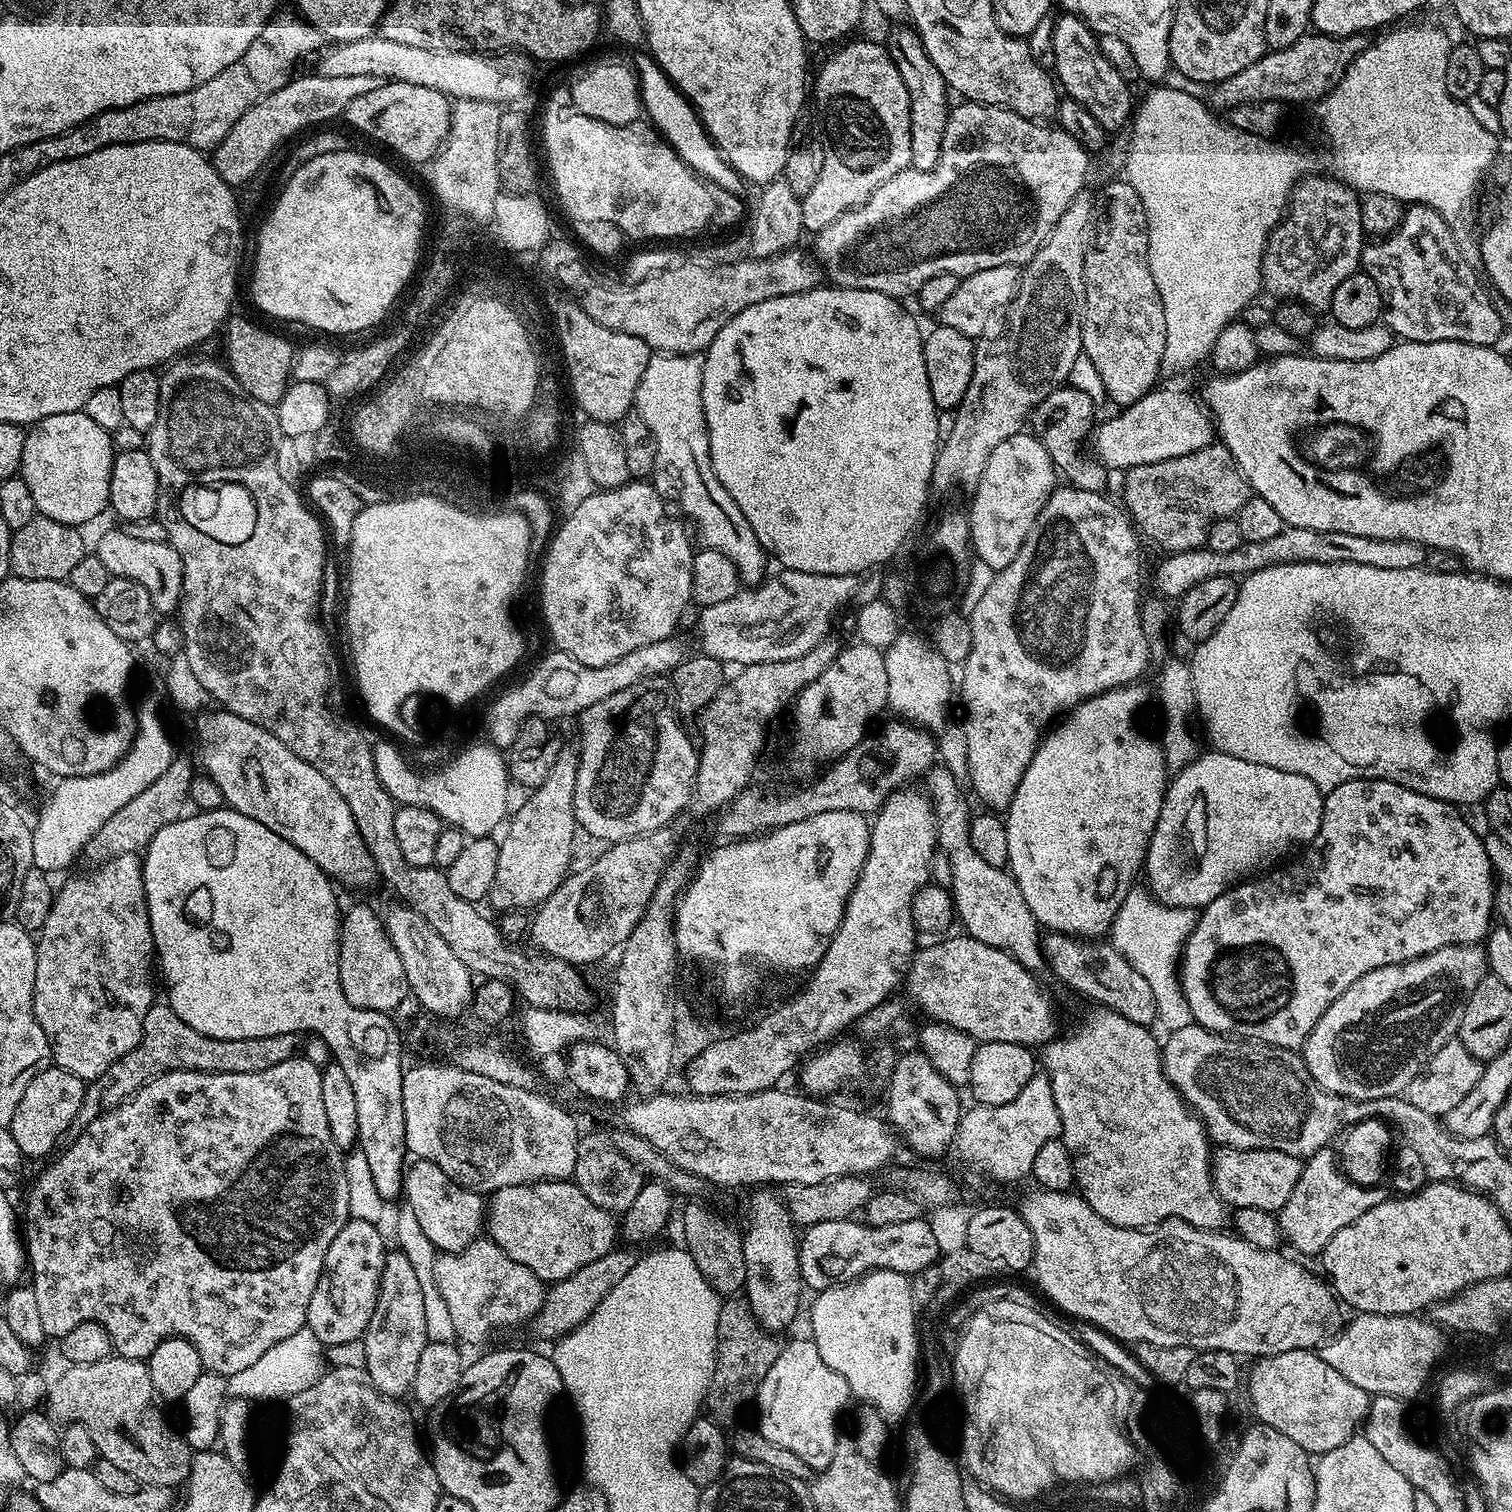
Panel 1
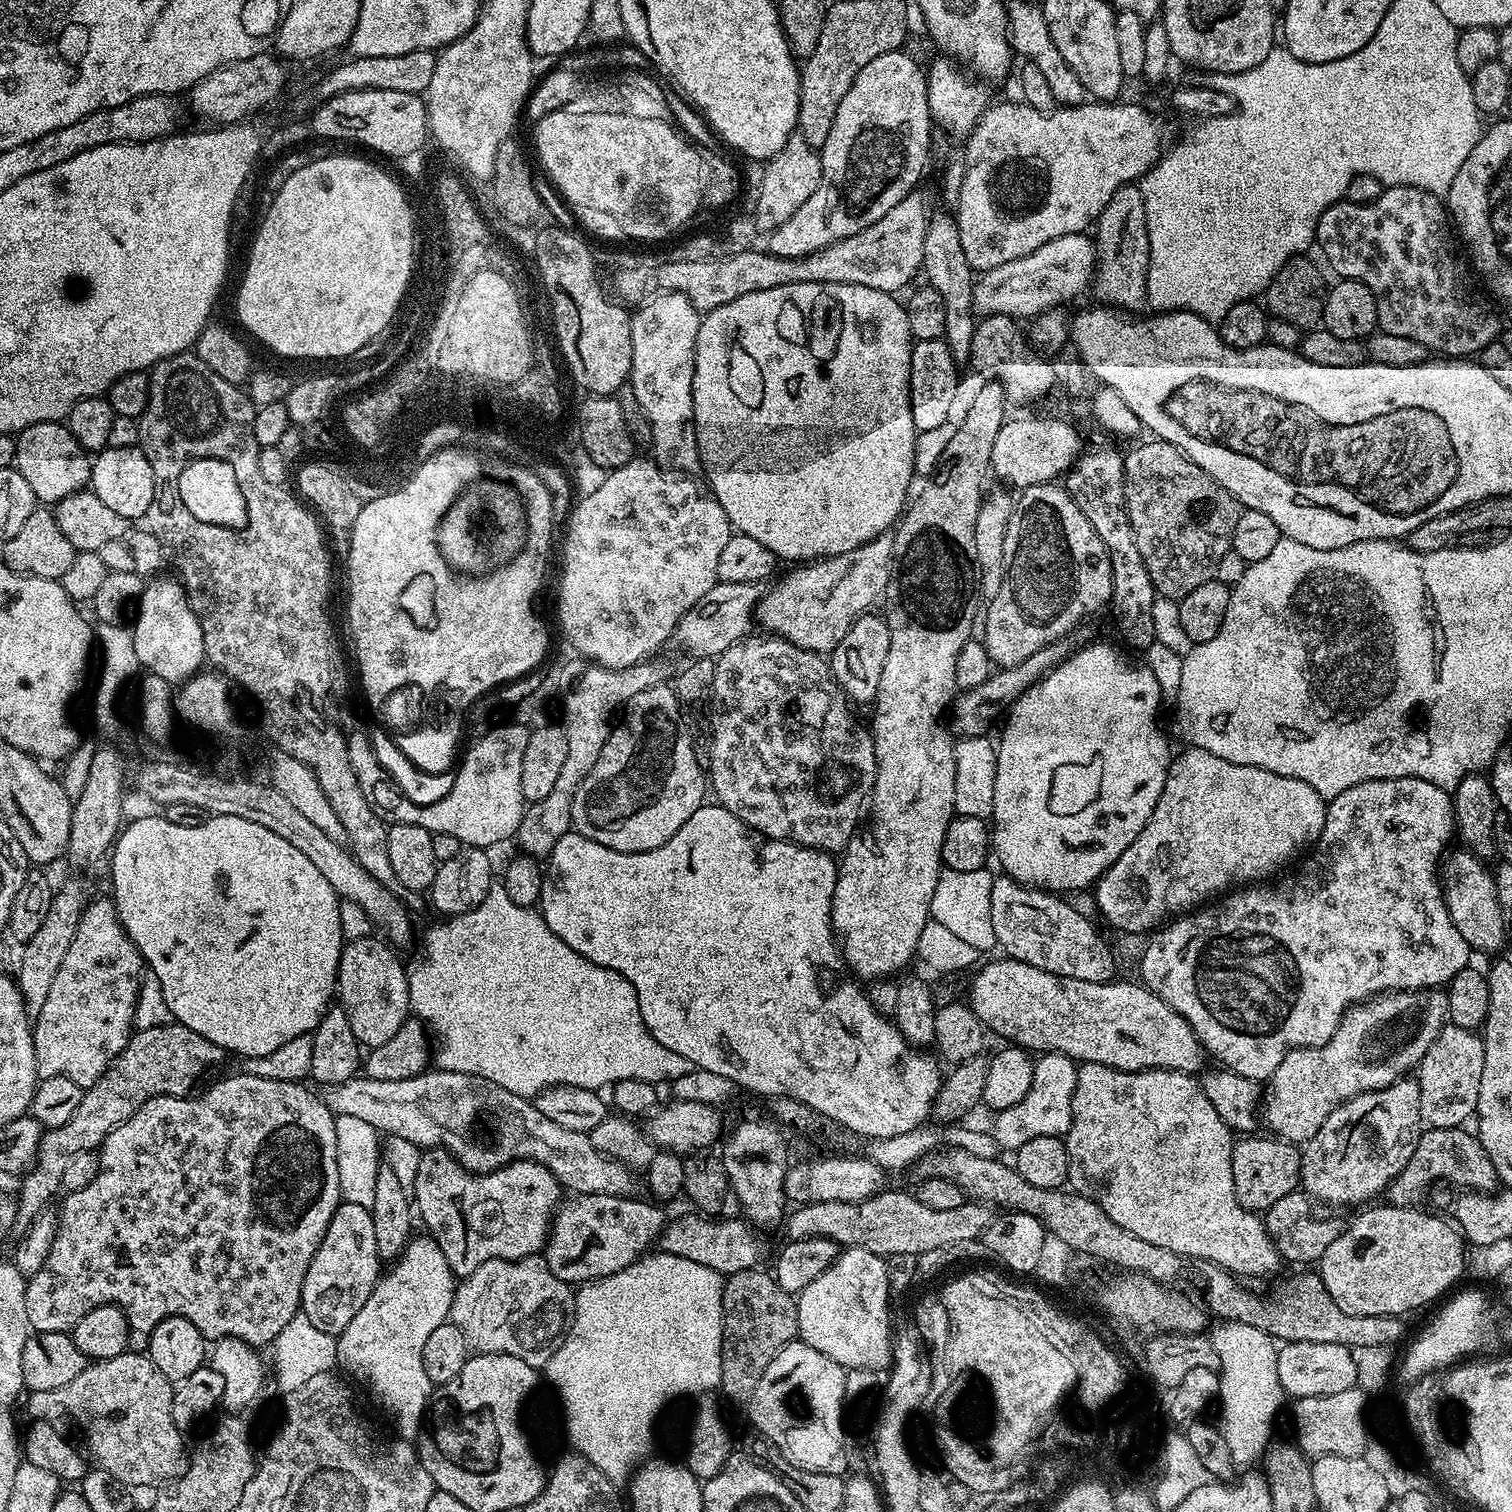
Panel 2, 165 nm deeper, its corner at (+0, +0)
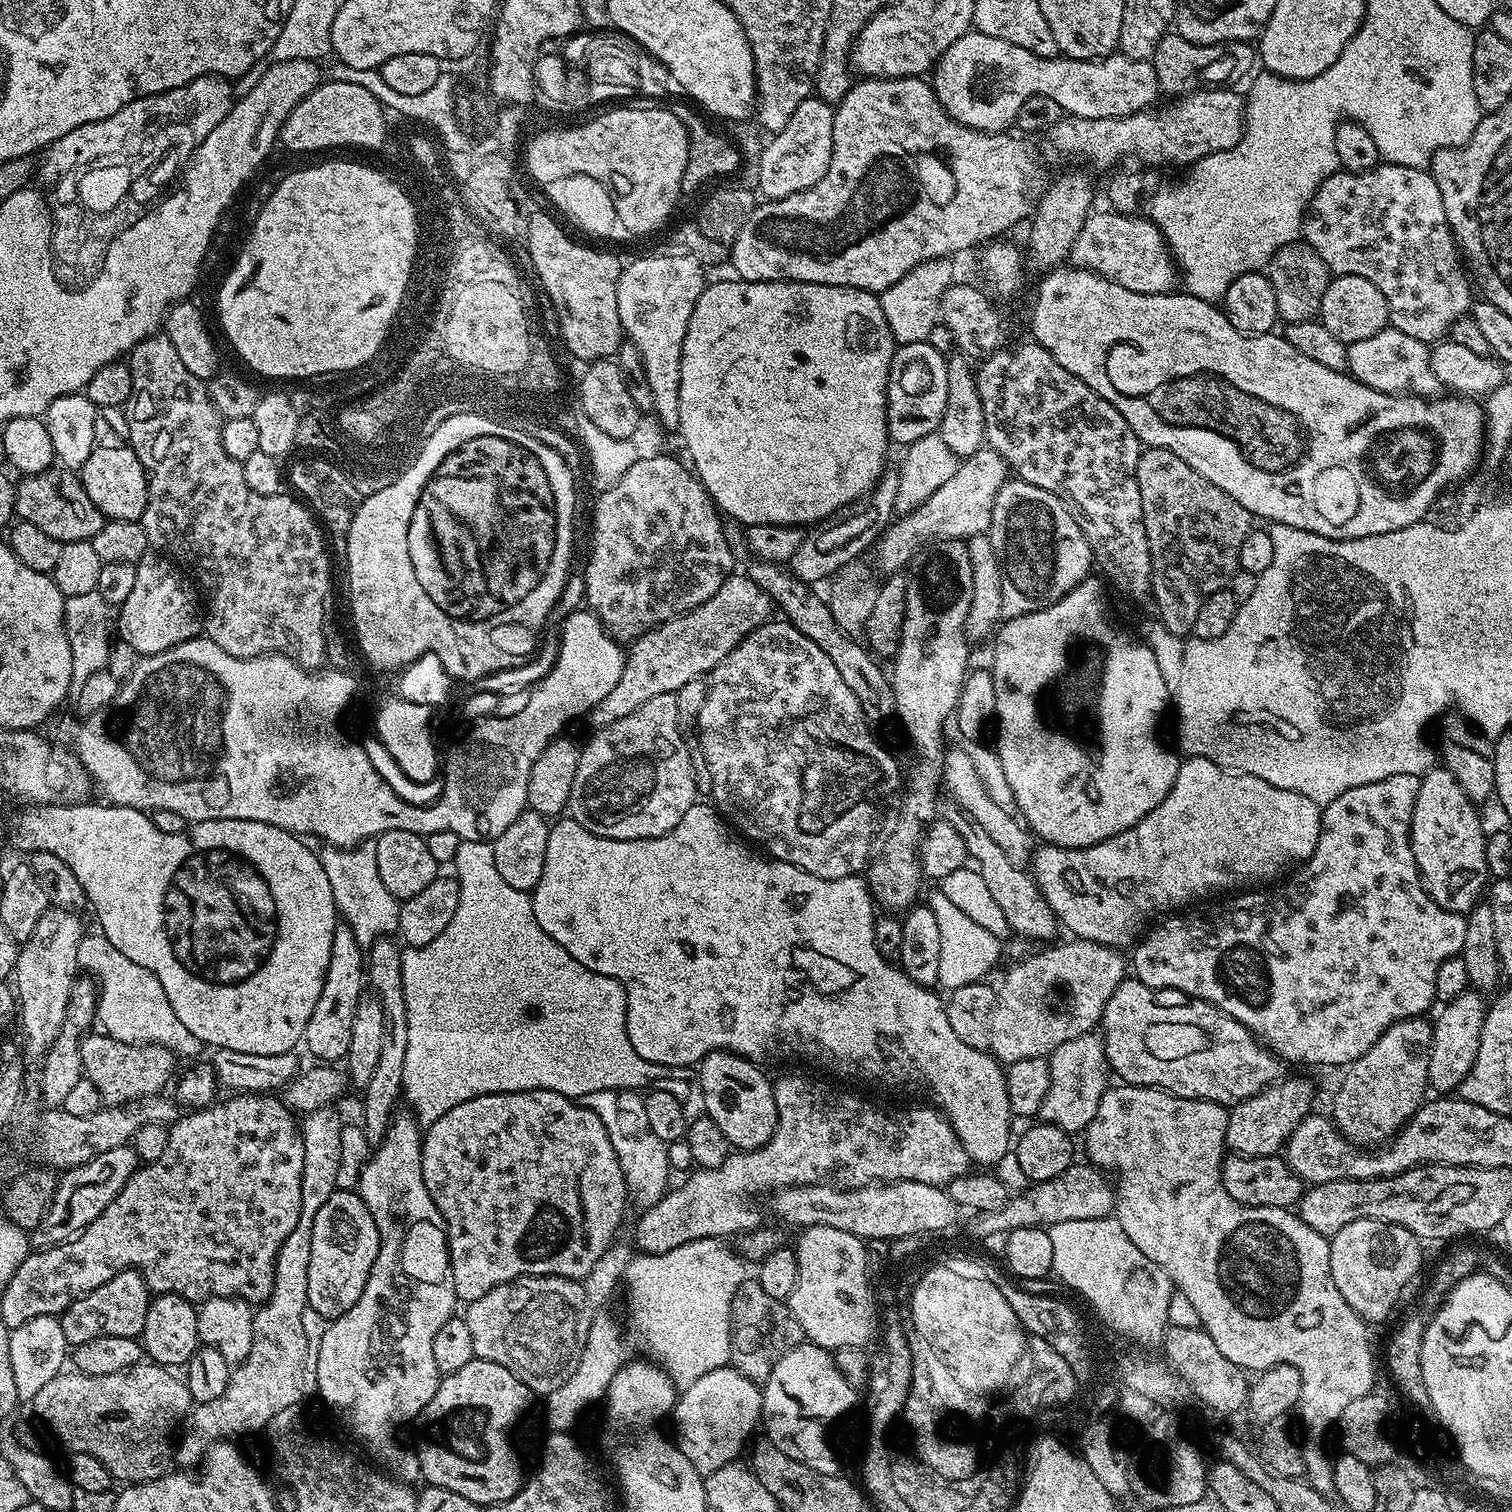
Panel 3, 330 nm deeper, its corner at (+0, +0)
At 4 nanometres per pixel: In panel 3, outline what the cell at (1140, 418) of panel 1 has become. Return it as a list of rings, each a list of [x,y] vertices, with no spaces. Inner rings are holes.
[[[990,447],[979,448],[973,456],[963,457],[948,482],[931,494],[928,501],[895,519],[880,537],[880,568],[884,574],[896,574],[907,569],[917,553],[935,541],[967,542],[972,536],[985,535],[990,526],[994,498],[1009,476],[1007,462]]]

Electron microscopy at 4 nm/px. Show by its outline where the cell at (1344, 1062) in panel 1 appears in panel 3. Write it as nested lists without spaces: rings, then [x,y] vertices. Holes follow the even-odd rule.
[[[1281,1079],[1254,1094],[1254,1098],[1231,1105],[1227,1147],[1242,1156],[1277,1155],[1287,1145],[1294,1130],[1298,1130],[1300,1123],[1313,1112],[1311,1082]]]

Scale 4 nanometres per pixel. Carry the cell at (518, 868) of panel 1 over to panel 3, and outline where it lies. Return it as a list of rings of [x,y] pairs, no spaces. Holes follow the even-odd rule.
[[[744,574],[729,576],[706,602],[631,641],[618,686],[596,704],[590,719],[596,726],[612,724],[618,718],[626,718],[626,714],[634,714],[642,702],[650,702],[657,694],[674,694],[686,682],[707,677],[755,628],[769,623],[771,612],[774,612],[772,600],[753,580]]]

